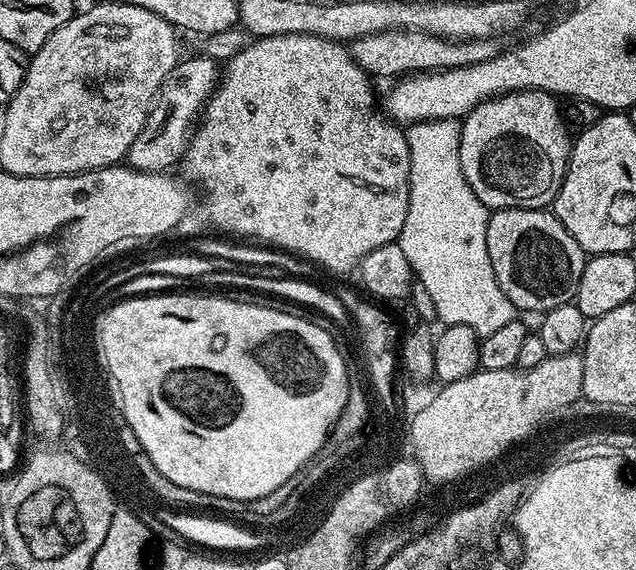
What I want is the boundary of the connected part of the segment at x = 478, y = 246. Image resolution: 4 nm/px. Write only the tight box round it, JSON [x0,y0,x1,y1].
[398,119,518,338]

